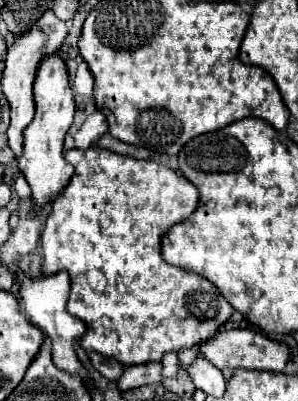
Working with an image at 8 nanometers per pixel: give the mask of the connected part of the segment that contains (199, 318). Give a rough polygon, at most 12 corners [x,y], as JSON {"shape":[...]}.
{"shape":[[67,150],[41,234],[81,346],[129,366],[233,306],[161,258],[197,188],[152,158]]}

